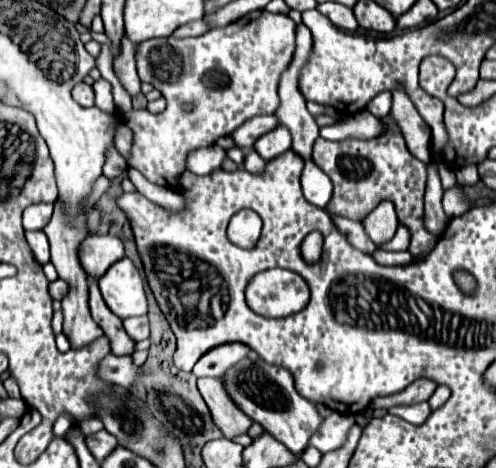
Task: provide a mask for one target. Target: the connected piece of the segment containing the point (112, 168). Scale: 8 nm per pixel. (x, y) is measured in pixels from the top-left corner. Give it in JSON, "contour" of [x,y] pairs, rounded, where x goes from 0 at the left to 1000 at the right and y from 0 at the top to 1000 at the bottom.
{"contour":[[[232,312],[220,316],[220,325],[212,325],[212,350],[208,350],[208,372],[216,380],[232,380],[252,363],[252,338],[236,325]]]}

